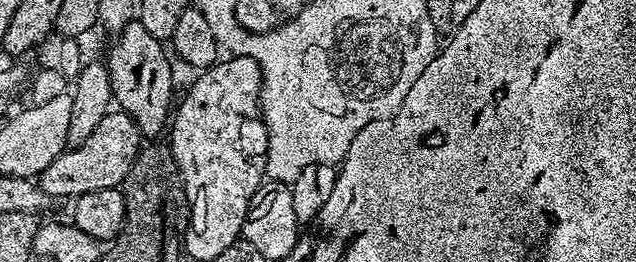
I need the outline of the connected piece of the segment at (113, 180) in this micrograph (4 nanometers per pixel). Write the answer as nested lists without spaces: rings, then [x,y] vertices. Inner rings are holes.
[[[111,111],[95,127],[95,132],[87,138],[87,143],[66,148],[39,175],[39,186],[50,199],[69,197],[76,199],[87,191],[116,189],[125,184],[127,171],[131,171],[133,160],[141,149],[143,138],[137,124],[126,113]]]

